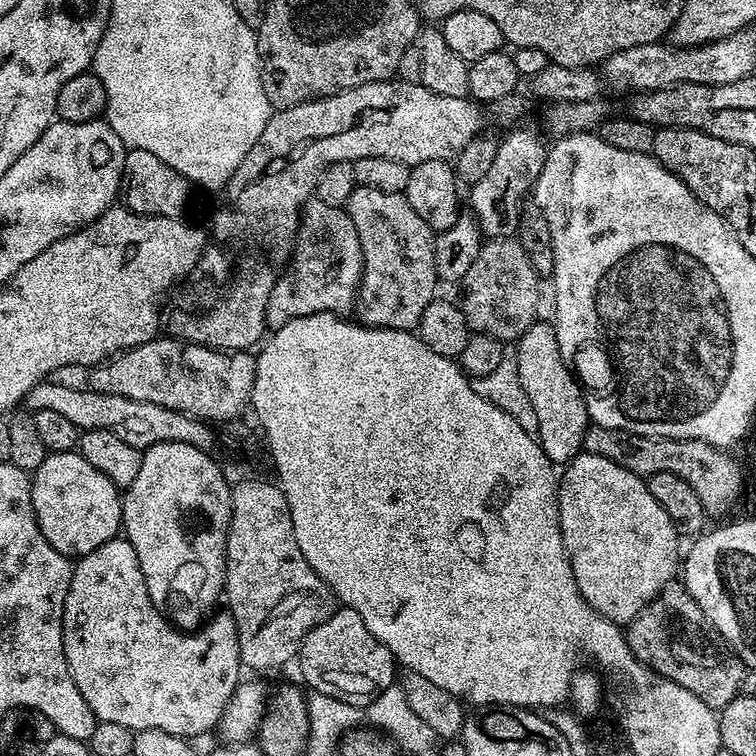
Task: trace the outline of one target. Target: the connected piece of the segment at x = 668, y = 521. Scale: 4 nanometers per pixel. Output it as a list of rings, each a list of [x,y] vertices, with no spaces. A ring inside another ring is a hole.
[[[581,451],[580,455],[568,461],[558,480],[558,491],[562,538],[582,598],[606,619],[621,626],[628,625],[664,587],[673,583],[675,572],[677,575],[676,525],[670,514],[654,502],[654,494],[650,494],[641,477],[598,454]]]

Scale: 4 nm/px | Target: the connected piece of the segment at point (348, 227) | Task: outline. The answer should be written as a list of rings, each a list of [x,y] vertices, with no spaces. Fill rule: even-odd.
[[[315,198],[309,199],[301,211],[297,231],[300,234],[299,253],[291,256],[289,264],[292,265],[289,266],[288,273],[285,276],[281,275],[276,280],[273,289],[270,290],[265,318],[267,327],[272,330],[281,328],[282,325],[294,318],[302,318],[319,312],[348,314],[353,311],[356,302],[356,290],[360,286],[360,274],[364,263],[362,262],[362,252],[348,252],[346,250],[346,246],[358,246],[356,250],[361,250],[356,227],[347,211],[344,208],[326,206],[326,202]],[[326,246],[340,246],[340,250],[344,250],[344,252],[340,252],[340,250],[324,252]]]

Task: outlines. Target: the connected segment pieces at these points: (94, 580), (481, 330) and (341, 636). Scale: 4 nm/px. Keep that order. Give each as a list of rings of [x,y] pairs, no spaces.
[[[127,538],[111,540],[98,546],[98,550],[79,557],[72,569],[72,581],[68,583],[68,593],[64,603],[64,653],[68,669],[72,671],[74,686],[78,686],[78,690],[82,694],[82,698],[86,698],[90,710],[94,710],[97,721],[119,722],[120,725],[133,730],[142,728],[166,730],[170,734],[178,734],[185,738],[200,736],[203,732],[210,731],[211,728],[213,731],[219,725],[220,715],[224,712],[228,699],[232,697],[232,691],[242,680],[242,675],[240,676],[242,665],[238,650],[238,626],[234,622],[231,612],[220,611],[217,611],[199,630],[181,630],[173,626],[168,617],[159,612],[152,604],[150,594],[146,590],[144,575],[138,566],[138,554]]]
[[[498,236],[483,241],[478,250],[478,258],[474,258],[474,266],[466,270],[458,303],[464,312],[469,329],[481,336],[492,336],[496,340],[516,342],[532,324],[537,323],[536,307],[540,304],[541,277],[532,268],[532,258],[512,236]]]
[[[343,606],[337,607],[336,611],[330,614],[330,618],[326,618],[321,624],[314,626],[314,630],[306,634],[306,638],[300,644],[299,660],[300,672],[304,675],[304,680],[309,684],[312,692],[321,692],[335,700],[357,706],[371,704],[378,694],[393,687],[398,676],[396,659],[382,641],[374,638],[374,634],[370,634],[366,622],[362,622],[362,614],[358,614],[358,610]]]

